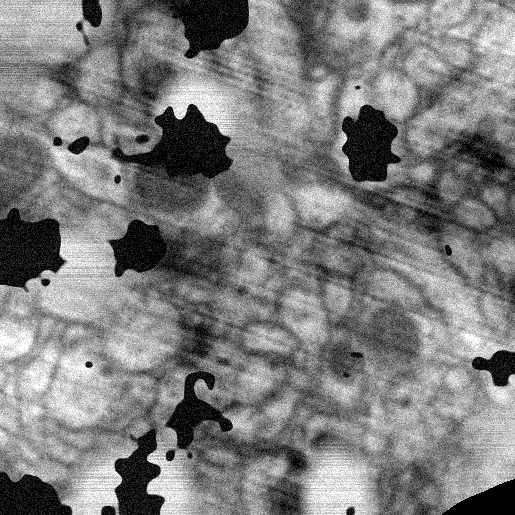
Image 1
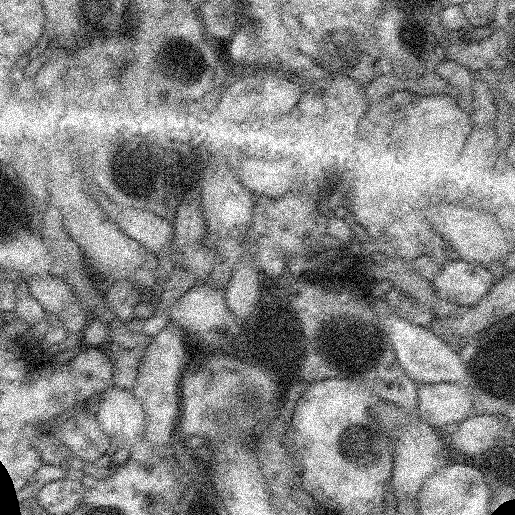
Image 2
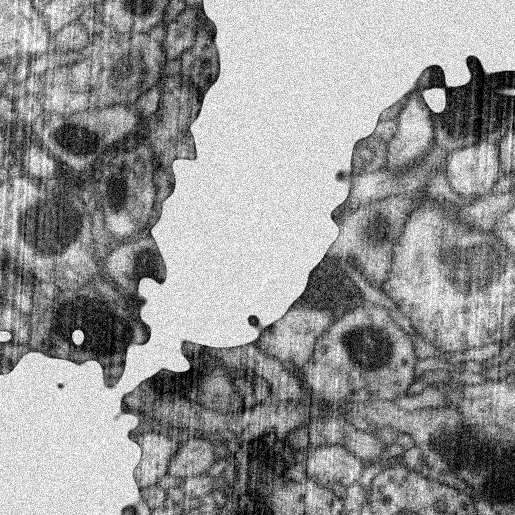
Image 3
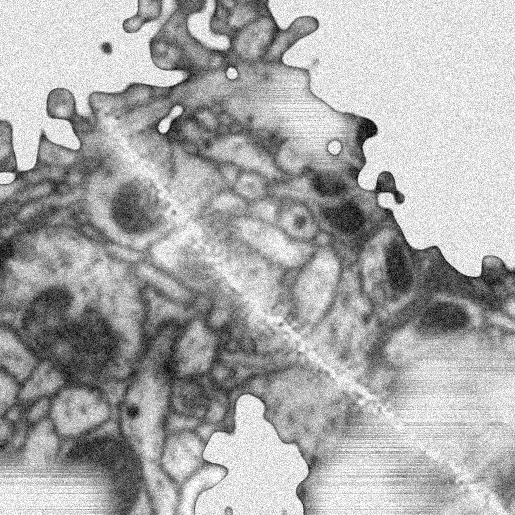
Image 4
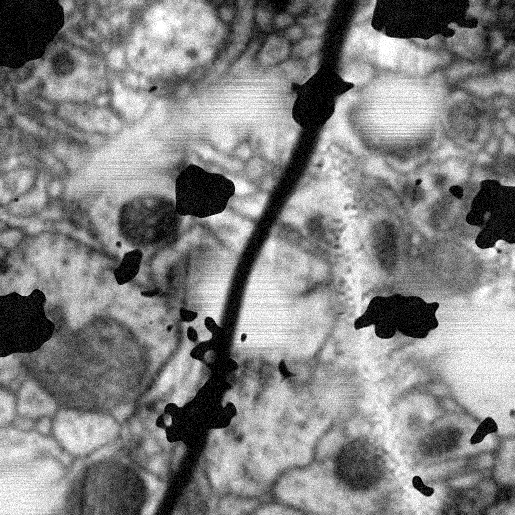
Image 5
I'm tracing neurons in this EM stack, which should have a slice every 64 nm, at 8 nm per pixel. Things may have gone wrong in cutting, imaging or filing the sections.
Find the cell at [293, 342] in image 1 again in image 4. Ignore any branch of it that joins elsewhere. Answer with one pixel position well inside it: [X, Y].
[315, 285]

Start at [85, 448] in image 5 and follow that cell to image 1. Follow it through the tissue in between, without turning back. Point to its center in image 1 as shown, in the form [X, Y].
[78, 124]

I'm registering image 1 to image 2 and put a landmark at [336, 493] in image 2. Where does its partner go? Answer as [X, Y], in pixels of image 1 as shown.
[173, 29]

